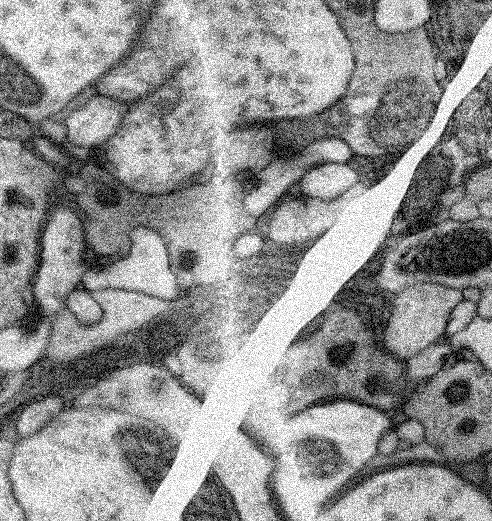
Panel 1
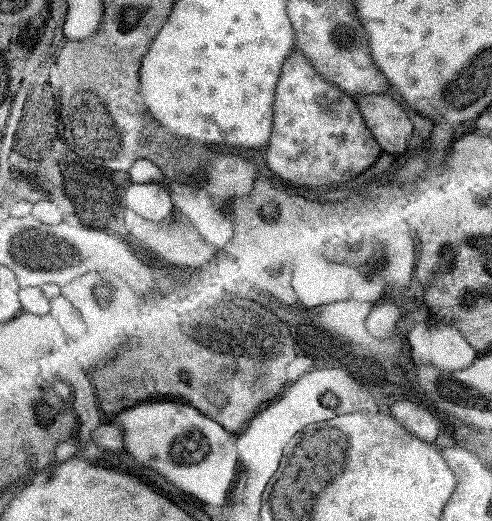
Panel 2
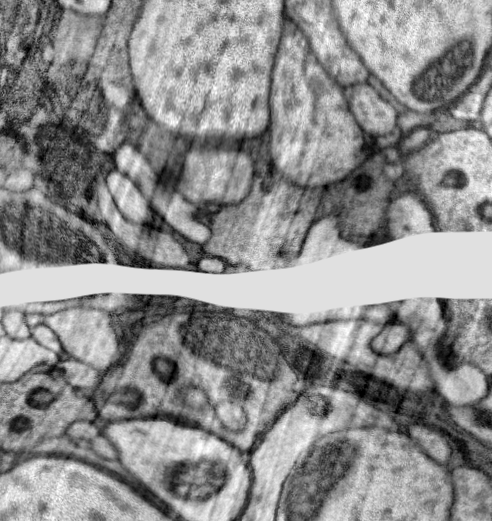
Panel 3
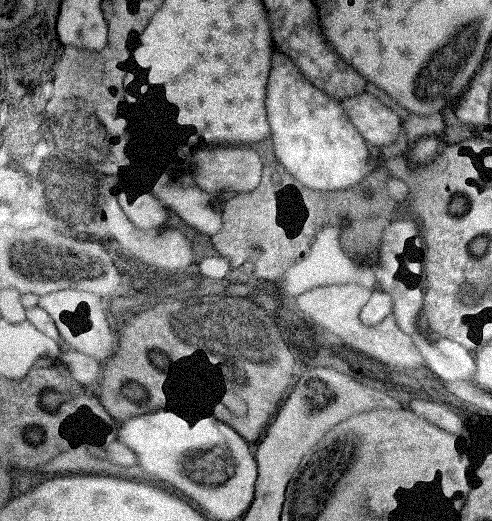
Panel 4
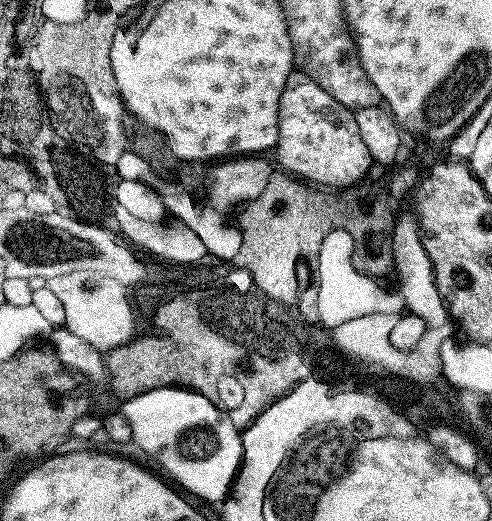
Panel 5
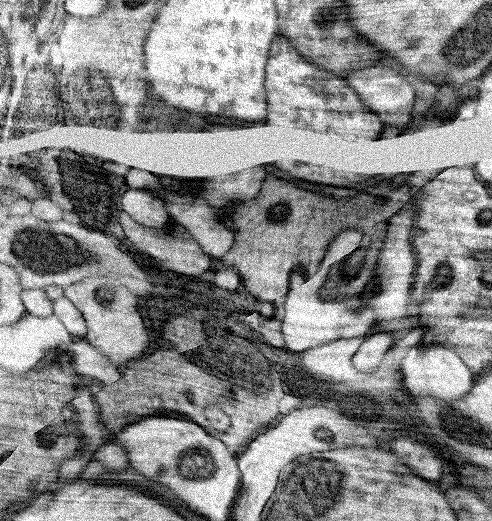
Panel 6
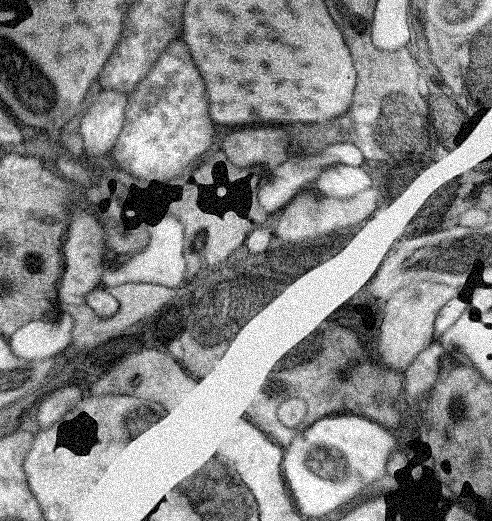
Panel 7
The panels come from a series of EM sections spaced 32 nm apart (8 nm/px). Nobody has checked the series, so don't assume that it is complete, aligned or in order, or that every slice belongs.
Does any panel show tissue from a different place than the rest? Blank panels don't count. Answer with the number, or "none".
none

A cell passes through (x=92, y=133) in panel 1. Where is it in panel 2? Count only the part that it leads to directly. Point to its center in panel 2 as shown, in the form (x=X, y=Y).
(x=383, y=117)

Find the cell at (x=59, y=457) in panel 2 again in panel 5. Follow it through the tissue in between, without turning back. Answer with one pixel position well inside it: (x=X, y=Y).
(x=84, y=427)

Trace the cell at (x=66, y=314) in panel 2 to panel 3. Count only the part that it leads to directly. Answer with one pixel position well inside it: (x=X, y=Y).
(x=40, y=334)

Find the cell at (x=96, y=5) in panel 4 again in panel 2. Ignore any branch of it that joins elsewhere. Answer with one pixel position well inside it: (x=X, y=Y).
(x=84, y=11)

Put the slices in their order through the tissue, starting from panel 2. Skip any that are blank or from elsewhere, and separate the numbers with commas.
2, 6, 5, 7, 1, 3, 4

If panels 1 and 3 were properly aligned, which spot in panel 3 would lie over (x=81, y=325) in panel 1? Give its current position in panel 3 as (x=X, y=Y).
(x=393, y=356)

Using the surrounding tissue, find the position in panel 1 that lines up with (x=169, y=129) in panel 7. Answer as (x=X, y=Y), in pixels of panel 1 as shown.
(x=168, y=143)

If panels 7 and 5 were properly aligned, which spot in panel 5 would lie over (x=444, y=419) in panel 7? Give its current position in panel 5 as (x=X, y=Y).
(x=59, y=387)

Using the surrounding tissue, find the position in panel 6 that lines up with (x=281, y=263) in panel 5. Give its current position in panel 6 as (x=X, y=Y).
(x=273, y=271)

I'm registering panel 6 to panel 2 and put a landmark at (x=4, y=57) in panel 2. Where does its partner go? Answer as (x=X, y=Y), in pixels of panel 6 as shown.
(x=6, y=34)

